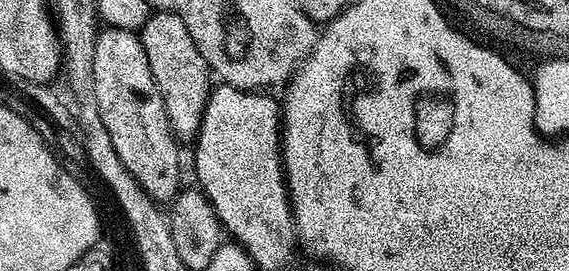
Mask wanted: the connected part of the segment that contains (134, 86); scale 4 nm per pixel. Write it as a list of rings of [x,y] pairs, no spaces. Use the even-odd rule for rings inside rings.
[[[105,27],[98,32],[94,57],[94,95],[99,109],[99,118],[111,137],[111,145],[119,155],[120,162],[138,181],[139,187],[156,203],[169,203],[182,188],[181,153],[179,142],[173,136],[159,87],[151,75],[151,66],[147,63],[147,51],[143,51],[140,36],[131,30]]]

